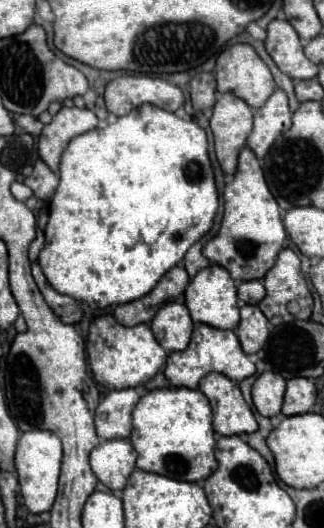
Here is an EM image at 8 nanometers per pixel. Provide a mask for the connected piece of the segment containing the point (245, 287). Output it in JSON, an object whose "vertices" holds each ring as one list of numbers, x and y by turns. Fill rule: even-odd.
{"vertices":[[249,280,249,282,241,282,237,288,239,300,245,304,257,304,263,300,265,296,265,286,261,284,261,280]]}

